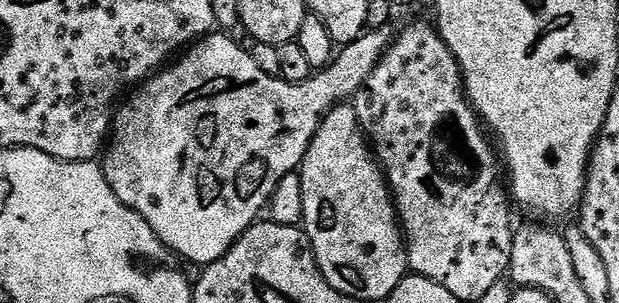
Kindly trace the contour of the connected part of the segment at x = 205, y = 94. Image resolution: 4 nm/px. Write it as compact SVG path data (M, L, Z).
M372 29L363 32L362 36L357 37L352 44L341 46L337 50L334 60L326 68L317 70L304 83L288 83L273 73L260 71L260 67L256 67L253 52L249 48L241 49L230 38L233 36L227 35L225 32L214 31L193 42L177 60L159 69L153 77L141 82L117 106L112 117L112 132L109 134L108 144L105 146L104 156L100 161L104 175L108 179L108 187L112 187L112 191L116 191L116 199L120 199L120 203L124 203L124 207L132 207L132 211L139 213L148 223L148 227L152 227L152 231L156 231L156 235L163 241L167 249L181 258L183 262L195 261L198 267L205 267L214 261L219 261L230 249L230 246L237 241L238 236L259 220L260 214L258 212L261 209L263 212L267 208L276 183L280 183L280 179L284 179L284 175L295 172L301 166L308 147L312 143L320 123L326 118L326 114L335 105L353 98L354 94L362 88L362 84L368 79L368 75L372 75L372 71L378 65L378 60L386 54L390 47L392 33L386 29Z

